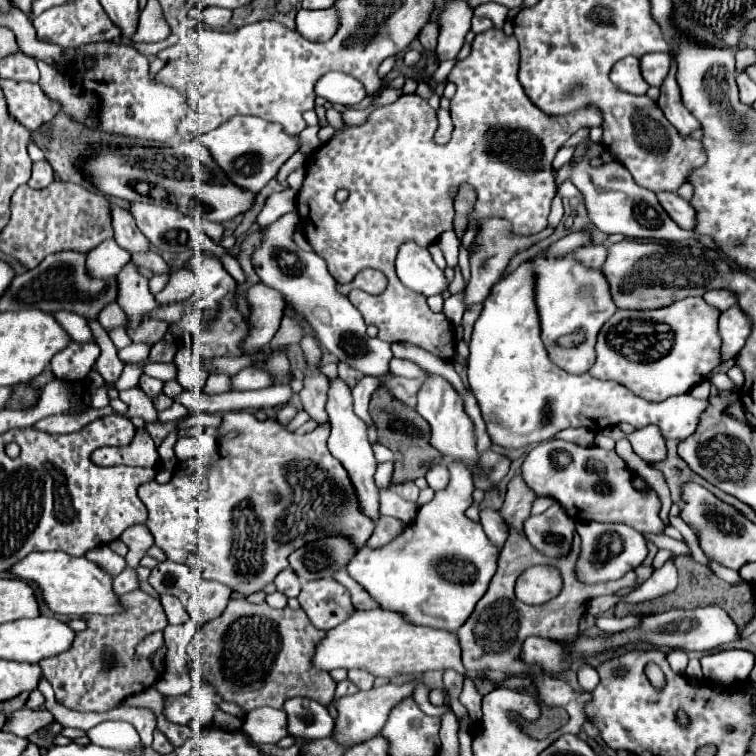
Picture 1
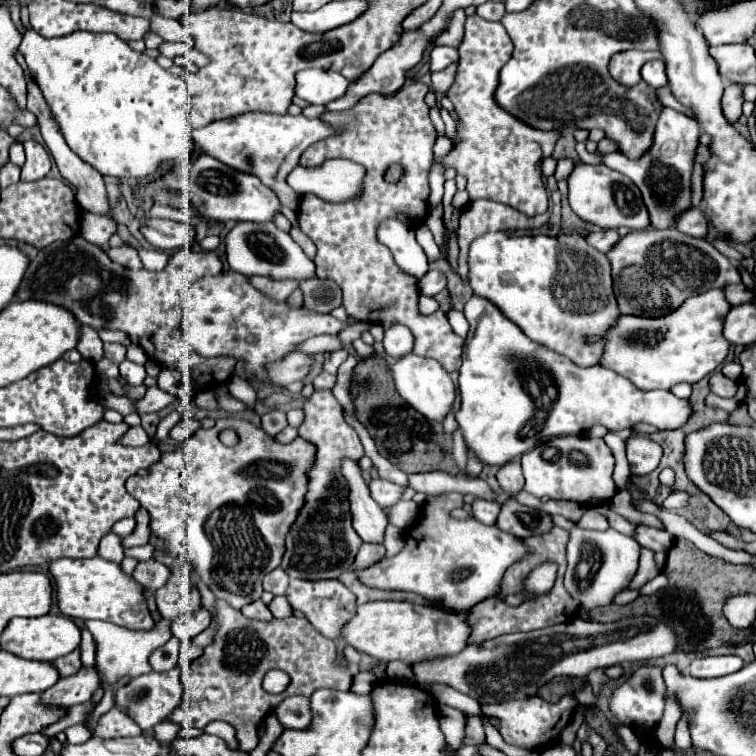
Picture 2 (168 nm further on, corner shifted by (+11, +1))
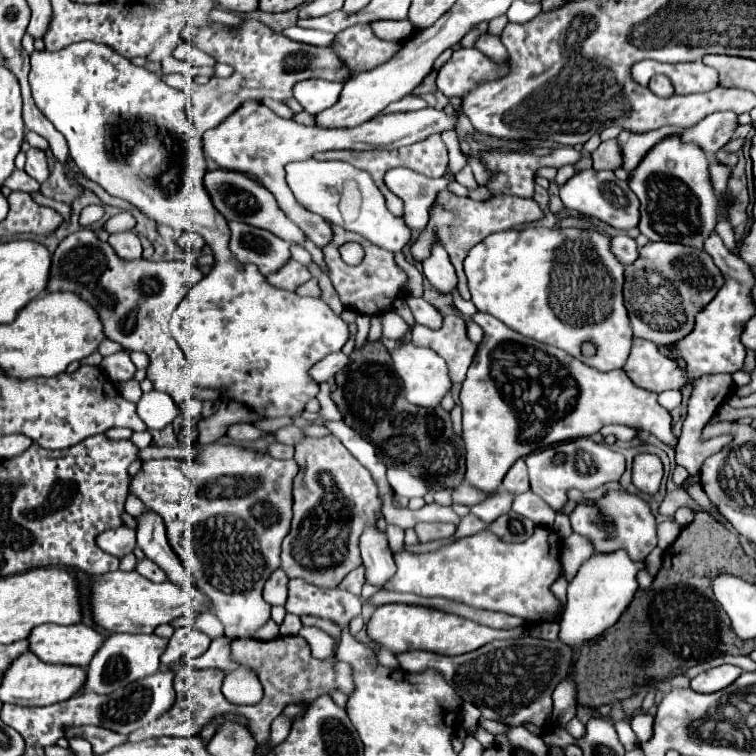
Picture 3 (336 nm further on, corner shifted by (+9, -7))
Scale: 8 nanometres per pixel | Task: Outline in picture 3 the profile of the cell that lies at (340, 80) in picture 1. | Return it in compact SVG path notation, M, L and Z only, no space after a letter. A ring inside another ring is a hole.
M306 79L294 85L294 99L302 105L304 111L316 115L332 107L342 91L342 83L324 81L324 79Z

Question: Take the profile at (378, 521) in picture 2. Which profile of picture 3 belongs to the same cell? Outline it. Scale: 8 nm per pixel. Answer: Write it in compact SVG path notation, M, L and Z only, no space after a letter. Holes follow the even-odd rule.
M370 527L360 537L360 551L362 551L362 565L366 569L366 583L384 589L386 581L394 577L396 565L394 555L388 547L388 539L376 527Z

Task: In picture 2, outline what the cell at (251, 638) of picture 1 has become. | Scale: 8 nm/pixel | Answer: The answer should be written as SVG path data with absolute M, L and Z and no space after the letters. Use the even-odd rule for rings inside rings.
M216 599L214 621L218 623L214 641L204 649L202 657L190 665L190 675L184 683L184 701L170 715L170 719L182 723L182 727L202 729L210 721L226 721L236 729L240 751L252 751L258 745L258 731L254 723L274 711L282 699L290 695L312 697L312 693L322 687L348 691L352 685L350 671L334 665L334 641L318 633L304 617L274 617L270 621L248 619L242 611ZM270 669L280 669L290 675L286 691L278 695L264 691L262 681Z

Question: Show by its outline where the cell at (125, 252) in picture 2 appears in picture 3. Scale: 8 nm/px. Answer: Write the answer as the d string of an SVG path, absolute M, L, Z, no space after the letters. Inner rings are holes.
M122 231L122 233L110 233L108 243L114 247L114 251L122 259L138 259L142 255L140 239L134 231Z

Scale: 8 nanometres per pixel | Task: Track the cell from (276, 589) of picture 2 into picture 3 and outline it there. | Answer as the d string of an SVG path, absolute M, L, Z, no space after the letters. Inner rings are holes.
M276 569L264 585L264 599L270 605L284 605L288 597L288 577L282 569Z

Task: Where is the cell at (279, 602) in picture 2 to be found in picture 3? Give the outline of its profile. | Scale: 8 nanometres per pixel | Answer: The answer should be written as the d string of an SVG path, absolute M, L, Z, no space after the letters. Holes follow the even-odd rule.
M286 615L284 623L280 625L280 635L298 635L298 631L302 629L302 623L296 615Z

